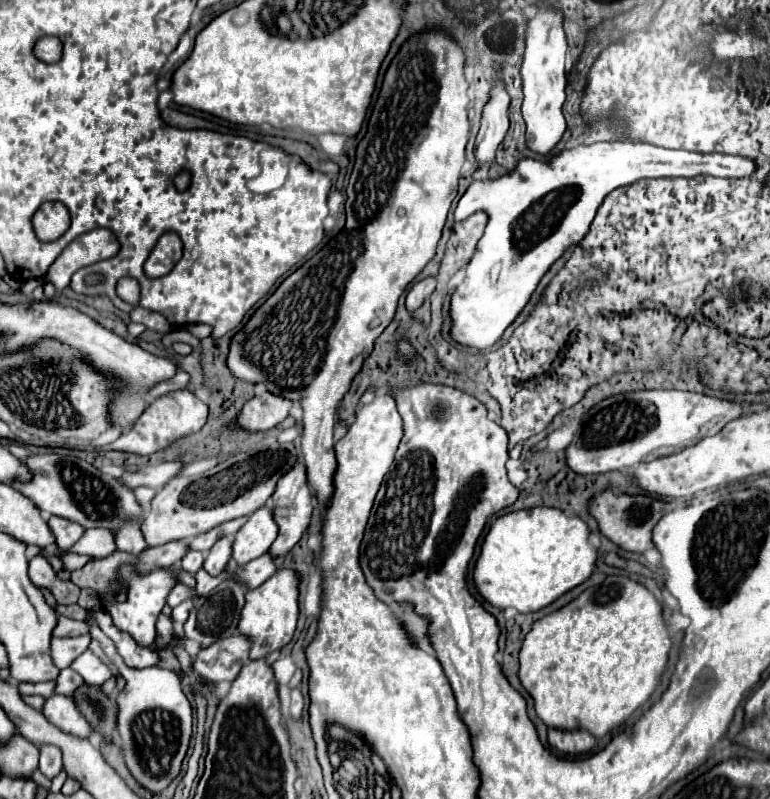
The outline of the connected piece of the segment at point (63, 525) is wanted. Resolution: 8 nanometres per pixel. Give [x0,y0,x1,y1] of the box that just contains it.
[48,517,84,549]

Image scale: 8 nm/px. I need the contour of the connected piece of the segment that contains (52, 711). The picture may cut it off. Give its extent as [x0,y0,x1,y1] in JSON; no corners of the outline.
[42,695,90,737]

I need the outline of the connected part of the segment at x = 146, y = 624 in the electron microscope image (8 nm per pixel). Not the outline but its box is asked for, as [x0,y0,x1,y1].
[102,565,176,647]

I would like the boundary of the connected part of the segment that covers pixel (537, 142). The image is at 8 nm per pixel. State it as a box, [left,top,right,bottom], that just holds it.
[522,3,566,155]

